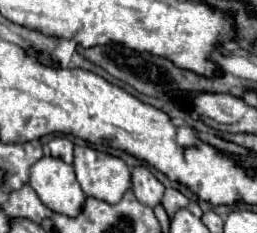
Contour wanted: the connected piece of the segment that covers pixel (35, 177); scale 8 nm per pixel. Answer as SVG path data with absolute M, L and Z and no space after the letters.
M43 156L31 166L29 184L41 202L59 214L77 216L85 204L85 194L75 178L73 166L59 158Z

